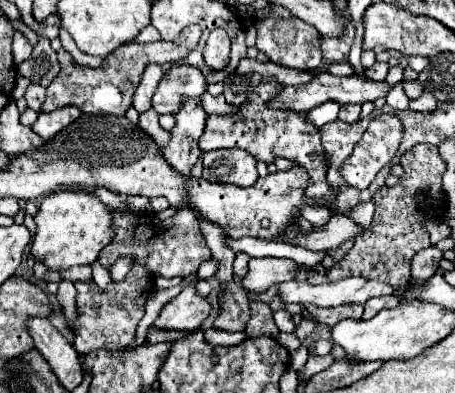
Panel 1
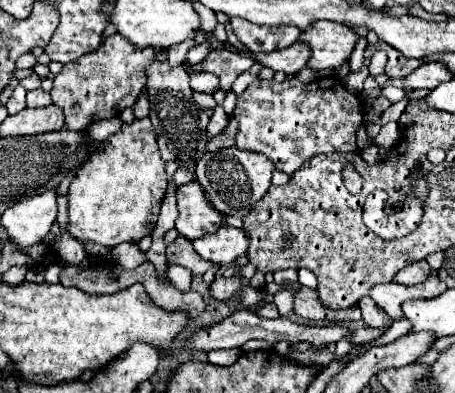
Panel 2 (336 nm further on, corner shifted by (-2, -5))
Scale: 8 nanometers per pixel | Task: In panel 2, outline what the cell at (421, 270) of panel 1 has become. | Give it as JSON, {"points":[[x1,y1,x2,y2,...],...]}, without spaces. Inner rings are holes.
{"points":[[420,260,420,262,414,262,414,264,408,264,404,270,400,270,394,278,394,282,398,284,420,284,424,282,426,278,430,276,430,266,426,260]]}

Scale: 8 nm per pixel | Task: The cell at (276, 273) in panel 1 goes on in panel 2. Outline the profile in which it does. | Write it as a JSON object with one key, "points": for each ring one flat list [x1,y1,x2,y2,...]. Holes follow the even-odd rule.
{"points":[[216,276,216,280,210,284,210,292,216,300,228,300,232,296,238,296,242,288,244,288,244,282,238,276,232,276,232,278]]}

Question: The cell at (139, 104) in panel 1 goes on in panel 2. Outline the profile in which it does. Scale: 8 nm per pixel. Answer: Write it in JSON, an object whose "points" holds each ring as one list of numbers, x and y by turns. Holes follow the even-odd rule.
{"points":[[212,50,204,60,202,60,202,68,208,72,214,72,220,78,220,90,228,92,234,84,234,80,246,72,250,66,254,64,252,58,242,56,242,54,234,54,228,50]]}

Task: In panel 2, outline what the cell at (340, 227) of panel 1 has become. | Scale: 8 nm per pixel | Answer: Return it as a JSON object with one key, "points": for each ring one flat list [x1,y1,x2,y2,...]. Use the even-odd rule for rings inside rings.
{"points":[[220,226,220,230,208,238,198,238,194,244,194,250,210,262,216,262,220,266,230,266,236,262,238,256,244,256,248,252,250,240,246,230,232,228,232,226]]}

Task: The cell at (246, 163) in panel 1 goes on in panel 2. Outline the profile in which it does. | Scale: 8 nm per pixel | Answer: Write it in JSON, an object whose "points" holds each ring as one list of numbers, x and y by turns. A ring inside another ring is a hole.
{"points":[[222,148,218,152,206,152,206,156,198,162,196,178,202,184,202,188,210,194,212,204,218,212,224,216,240,216,244,218,248,210,268,192,270,180,272,180,274,166,272,162,258,154,258,152,242,152,238,148]]}

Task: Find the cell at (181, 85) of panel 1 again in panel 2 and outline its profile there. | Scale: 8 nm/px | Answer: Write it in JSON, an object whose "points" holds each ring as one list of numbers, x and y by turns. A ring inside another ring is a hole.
{"points":[[194,72,190,74,190,86,194,92,202,92,202,94,212,94,214,90,218,90,218,78,216,74,210,72]]}

